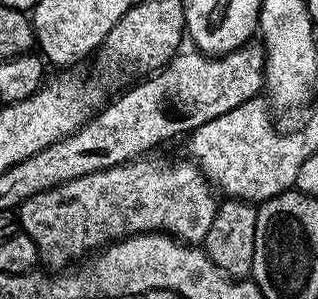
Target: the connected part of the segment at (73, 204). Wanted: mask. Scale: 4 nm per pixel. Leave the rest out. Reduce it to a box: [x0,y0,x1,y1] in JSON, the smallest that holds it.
[17,160,217,268]

